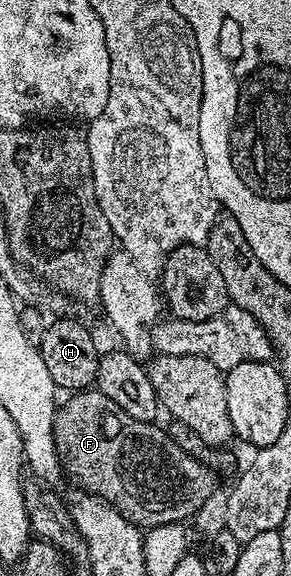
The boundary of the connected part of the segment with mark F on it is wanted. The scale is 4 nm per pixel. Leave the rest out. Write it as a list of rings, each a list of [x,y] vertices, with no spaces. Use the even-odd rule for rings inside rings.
[[[88,389],[70,396],[67,404],[55,412],[55,452],[63,465],[66,478],[72,479],[80,492],[96,495],[111,503],[130,523],[140,529],[155,526],[182,524],[190,515],[195,515],[211,499],[215,491],[217,476],[201,461],[197,461],[181,445],[171,439],[166,430],[159,428],[158,422],[146,423],[129,417],[121,405],[113,405],[98,389]]]

